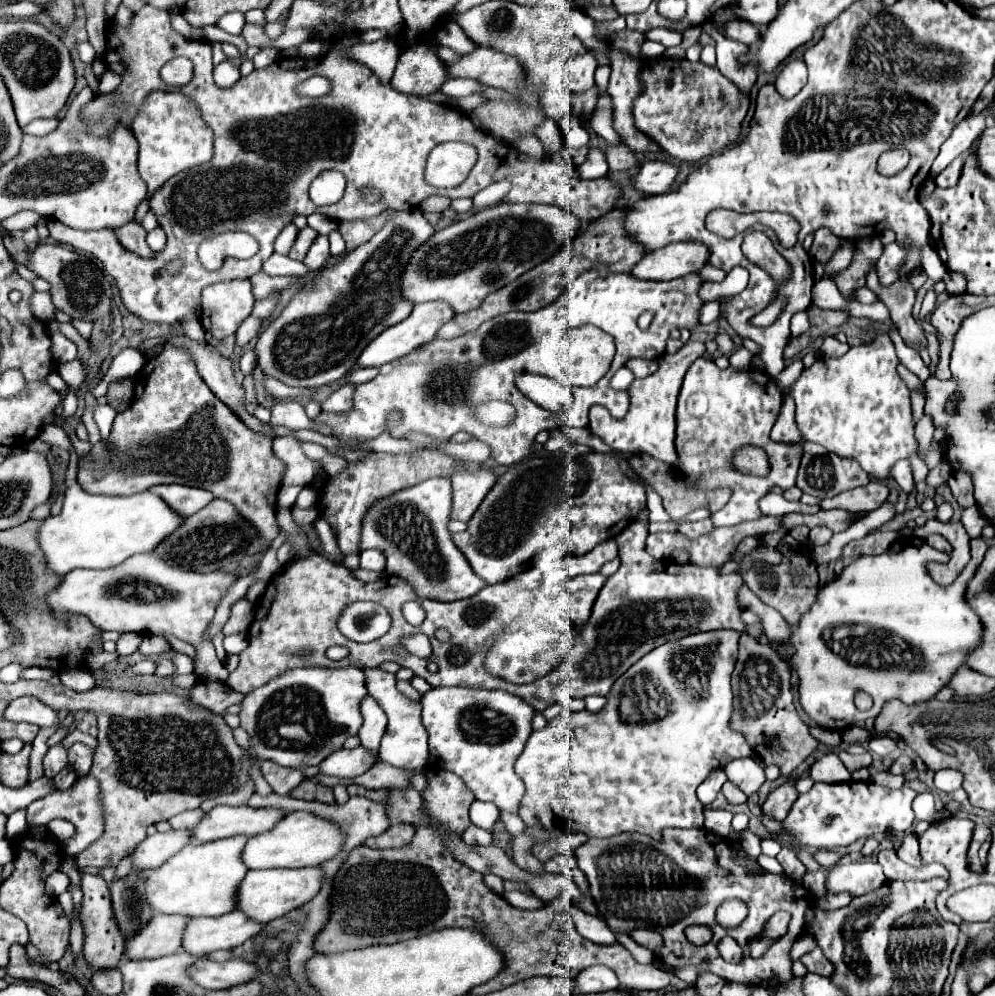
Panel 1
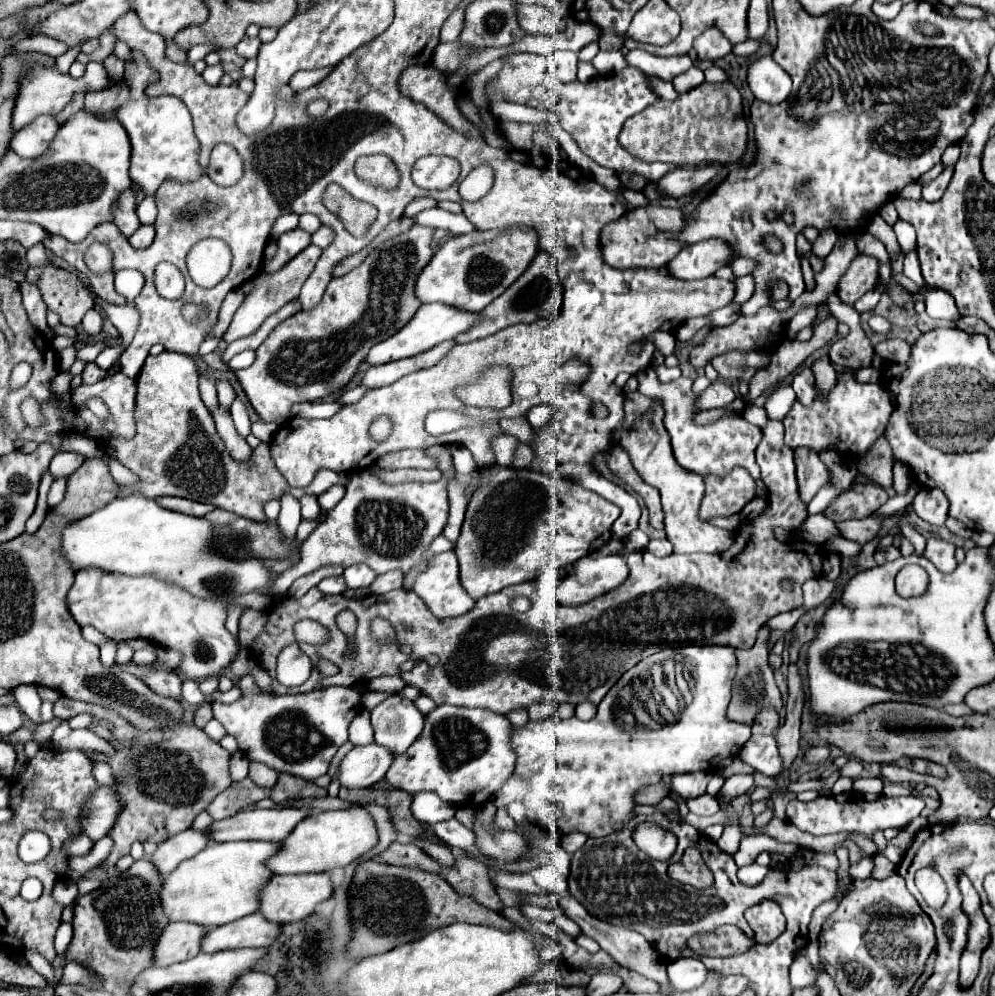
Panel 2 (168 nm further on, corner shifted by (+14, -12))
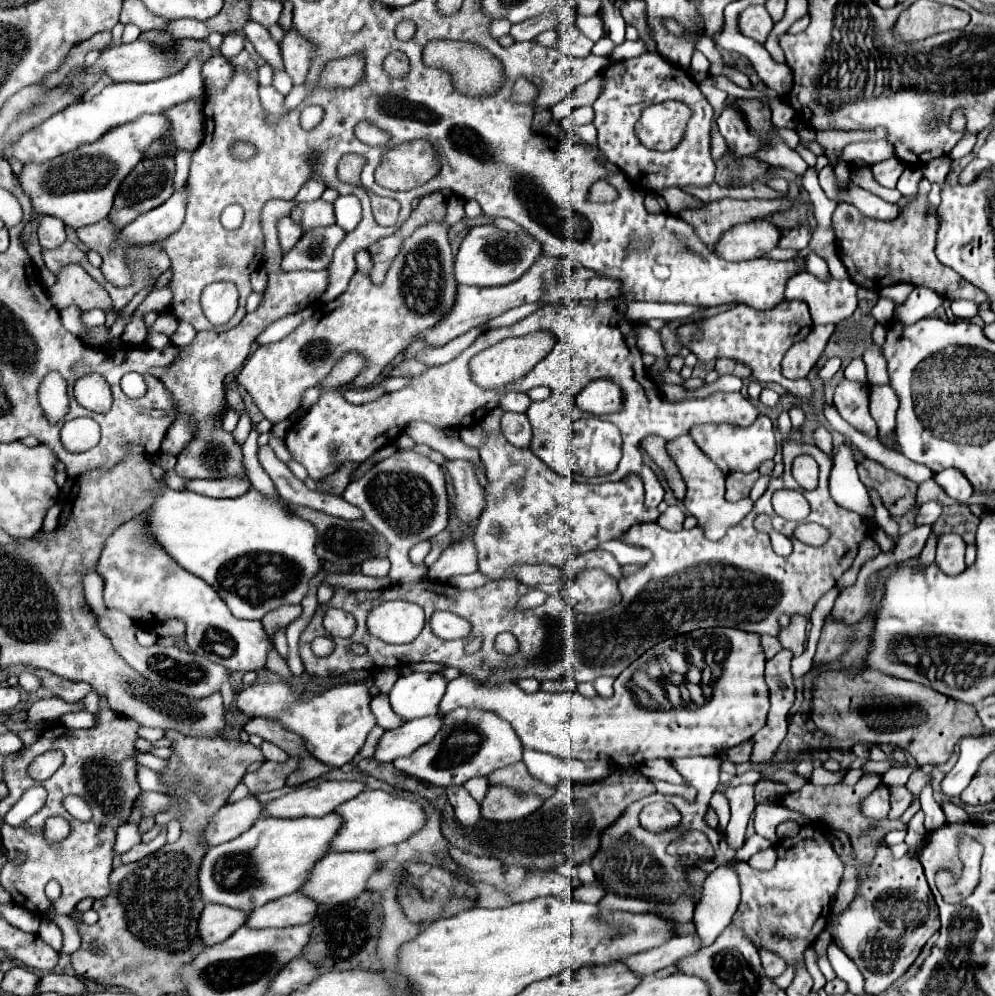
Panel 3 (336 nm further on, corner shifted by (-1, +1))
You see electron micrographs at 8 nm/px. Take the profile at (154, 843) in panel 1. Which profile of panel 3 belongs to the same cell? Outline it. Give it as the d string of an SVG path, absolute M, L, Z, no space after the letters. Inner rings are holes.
M248 795L238 803L224 805L212 817L212 821L204 833L204 841L210 847L232 841L236 835L248 831L264 815L262 809L264 809L264 805L254 795Z

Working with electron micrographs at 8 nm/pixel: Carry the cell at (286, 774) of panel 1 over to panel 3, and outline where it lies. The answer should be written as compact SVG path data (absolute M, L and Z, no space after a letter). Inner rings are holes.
M264 741L260 749L262 749L262 753L264 753L264 757L266 757L268 761L278 761L278 763L282 763L282 761L288 759L288 753L284 753L284 749L280 749L278 745L272 745L272 743L268 743L268 741Z

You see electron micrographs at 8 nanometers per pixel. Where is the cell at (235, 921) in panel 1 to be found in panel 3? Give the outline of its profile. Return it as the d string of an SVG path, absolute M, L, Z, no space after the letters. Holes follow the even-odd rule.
M296 891L292 895L286 895L282 899L270 901L268 905L254 909L246 921L252 929L264 929L264 927L290 927L290 925L302 925L314 919L318 911L318 903L310 897L304 897L304 893Z

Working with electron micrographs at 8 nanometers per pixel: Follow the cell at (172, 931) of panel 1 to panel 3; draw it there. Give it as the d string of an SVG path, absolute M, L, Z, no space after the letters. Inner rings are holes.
M210 903L200 915L200 937L206 945L216 945L228 939L248 919L248 913L224 905Z

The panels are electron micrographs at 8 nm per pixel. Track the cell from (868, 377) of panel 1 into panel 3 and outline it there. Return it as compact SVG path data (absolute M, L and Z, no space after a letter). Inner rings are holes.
M890 385L870 389L870 415L878 425L878 437L884 439L896 431L898 399Z

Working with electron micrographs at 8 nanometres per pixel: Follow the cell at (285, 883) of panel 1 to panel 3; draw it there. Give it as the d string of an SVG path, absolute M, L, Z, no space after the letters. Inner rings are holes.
M346 851L346 853L328 853L322 861L318 861L300 889L304 895L318 903L340 903L350 901L352 897L358 897L366 891L366 883L372 873L376 873L382 867L382 861L372 851Z

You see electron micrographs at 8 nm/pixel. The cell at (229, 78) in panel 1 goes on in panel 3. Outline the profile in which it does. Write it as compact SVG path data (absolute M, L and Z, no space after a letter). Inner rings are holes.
M228 33L226 37L224 37L224 43L220 45L220 51L222 51L222 55L224 57L234 57L234 55L238 55L240 51L244 48L245 37L241 33Z

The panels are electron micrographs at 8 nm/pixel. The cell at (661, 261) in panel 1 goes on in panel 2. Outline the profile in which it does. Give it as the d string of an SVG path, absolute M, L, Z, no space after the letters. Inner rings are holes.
M705 240L691 246L685 246L673 262L669 262L667 270L673 274L673 278L681 280L697 280L713 276L715 270L725 266L729 262L729 248L721 240Z

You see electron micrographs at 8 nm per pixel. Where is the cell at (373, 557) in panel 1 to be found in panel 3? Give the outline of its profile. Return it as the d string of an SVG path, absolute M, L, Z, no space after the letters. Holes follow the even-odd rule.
M368 559L362 563L362 573L370 577L386 577L390 571L390 561L388 559Z

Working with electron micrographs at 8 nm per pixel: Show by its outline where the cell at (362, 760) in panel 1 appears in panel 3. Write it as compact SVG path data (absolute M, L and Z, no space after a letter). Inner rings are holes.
M420 717L416 721L406 721L402 727L398 729L390 729L382 735L376 755L376 761L384 761L390 763L396 757L406 757L412 751L416 751L420 745L428 743L442 725L442 717Z

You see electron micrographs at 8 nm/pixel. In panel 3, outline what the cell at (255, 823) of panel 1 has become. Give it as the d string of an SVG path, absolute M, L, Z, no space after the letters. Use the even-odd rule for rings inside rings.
M320 781L316 785L302 785L288 795L266 803L264 815L284 819L324 817L364 789L366 785L360 781Z

